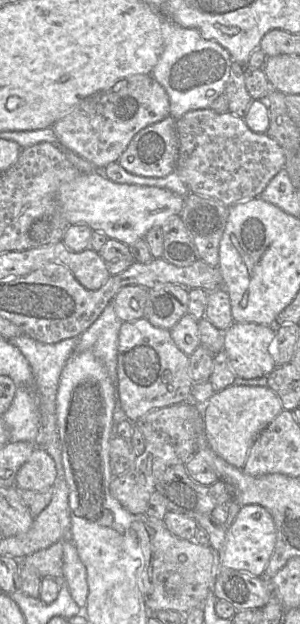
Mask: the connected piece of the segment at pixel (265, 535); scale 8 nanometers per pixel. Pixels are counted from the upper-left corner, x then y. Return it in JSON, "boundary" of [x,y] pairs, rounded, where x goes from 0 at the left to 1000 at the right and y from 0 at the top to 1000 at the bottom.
{"boundary":[[[810,809],[780,837],[757,846],[750,869],[723,891],[723,920],[733,910],[813,915],[873,925],[920,870],[920,845],[900,821],[870,809]]]}

